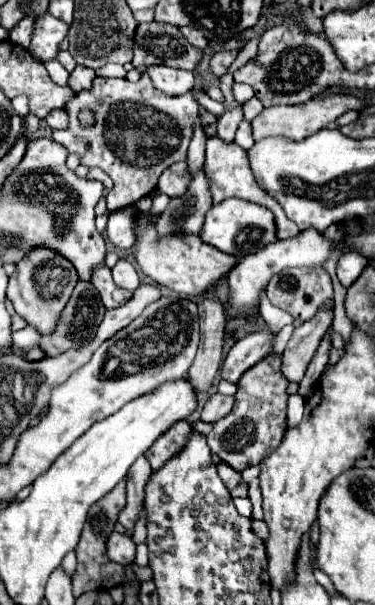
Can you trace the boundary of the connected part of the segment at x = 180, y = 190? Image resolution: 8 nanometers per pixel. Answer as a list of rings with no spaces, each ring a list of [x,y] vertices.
[[[176,162],[170,168],[166,168],[160,176],[158,190],[170,198],[180,196],[186,192],[190,182],[190,176],[186,176],[186,162]]]

